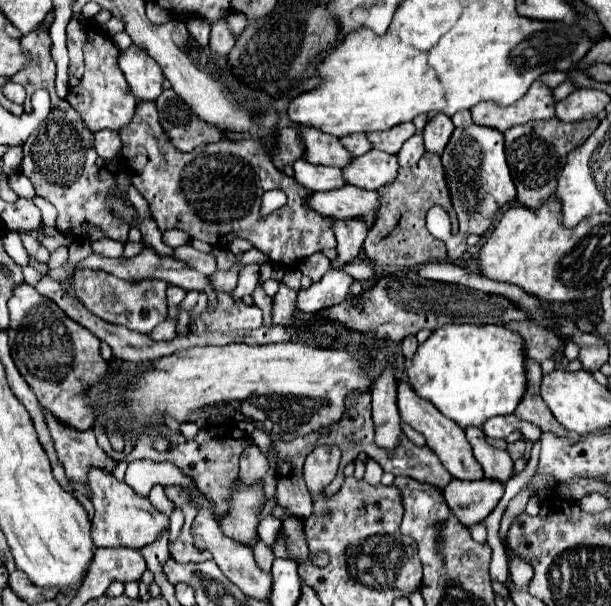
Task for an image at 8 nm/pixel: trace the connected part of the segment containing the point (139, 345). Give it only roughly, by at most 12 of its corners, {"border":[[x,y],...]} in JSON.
{"border":[[47,275],[37,291],[113,349],[113,357],[153,361],[193,345],[211,333],[153,341],[147,333],[113,325],[63,293]]}

